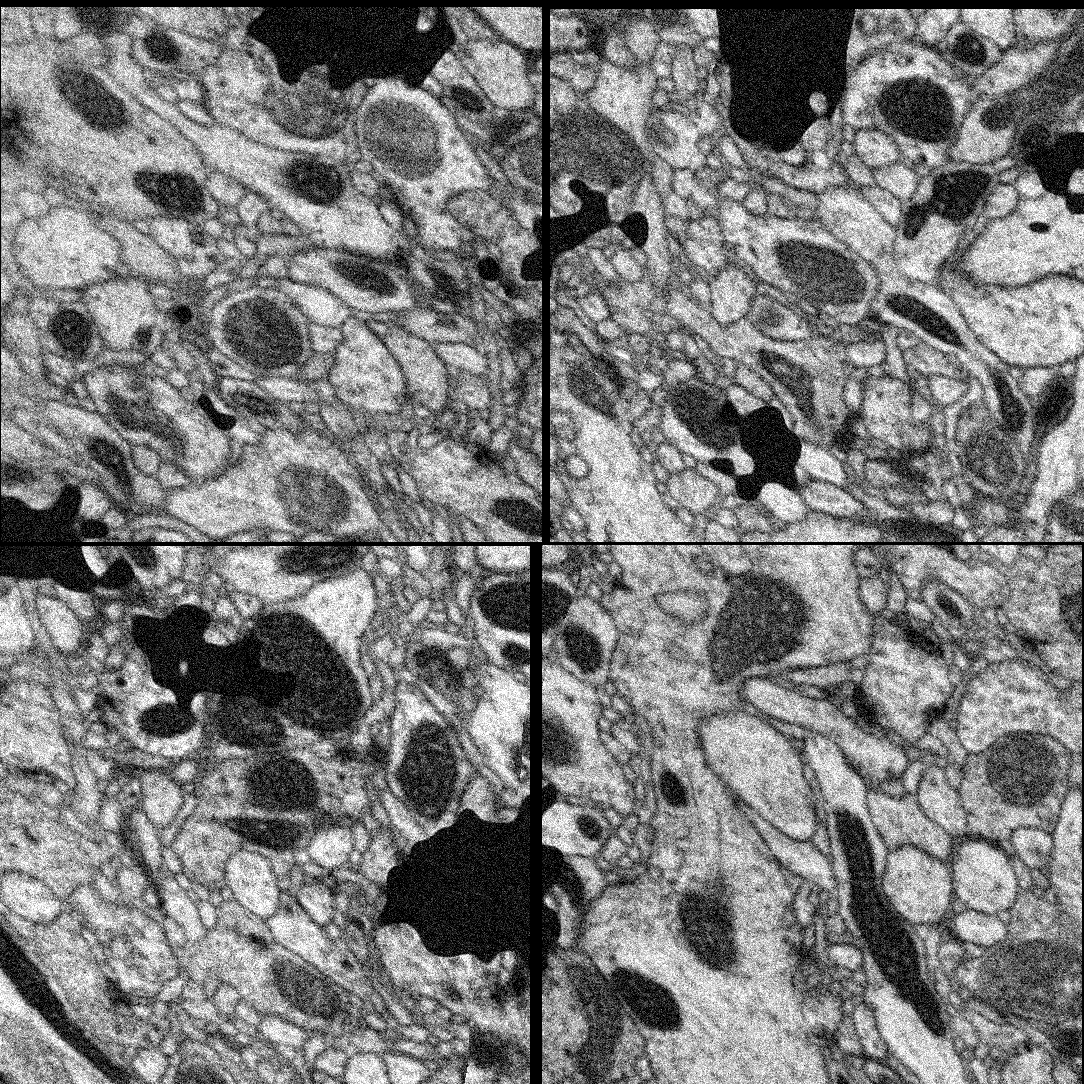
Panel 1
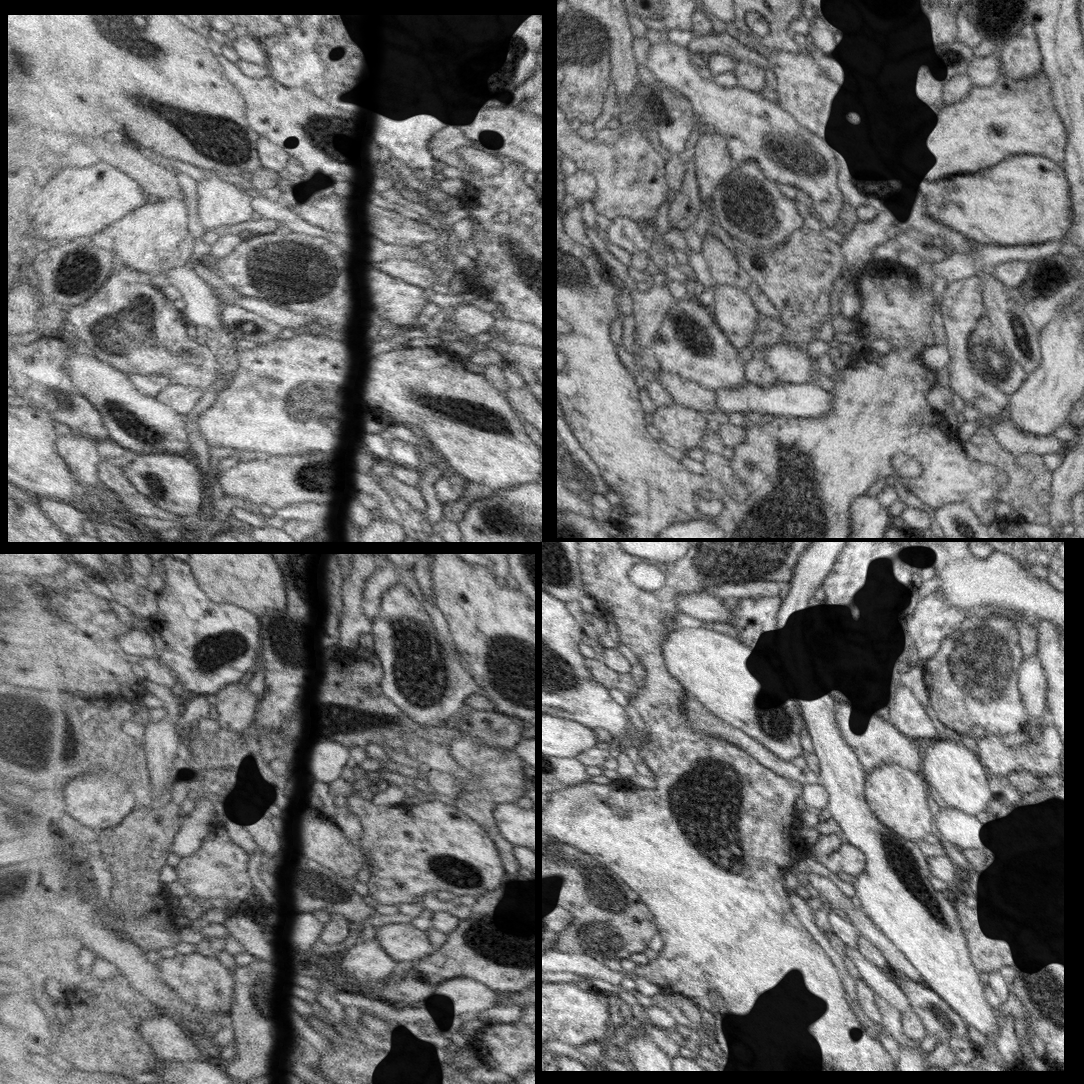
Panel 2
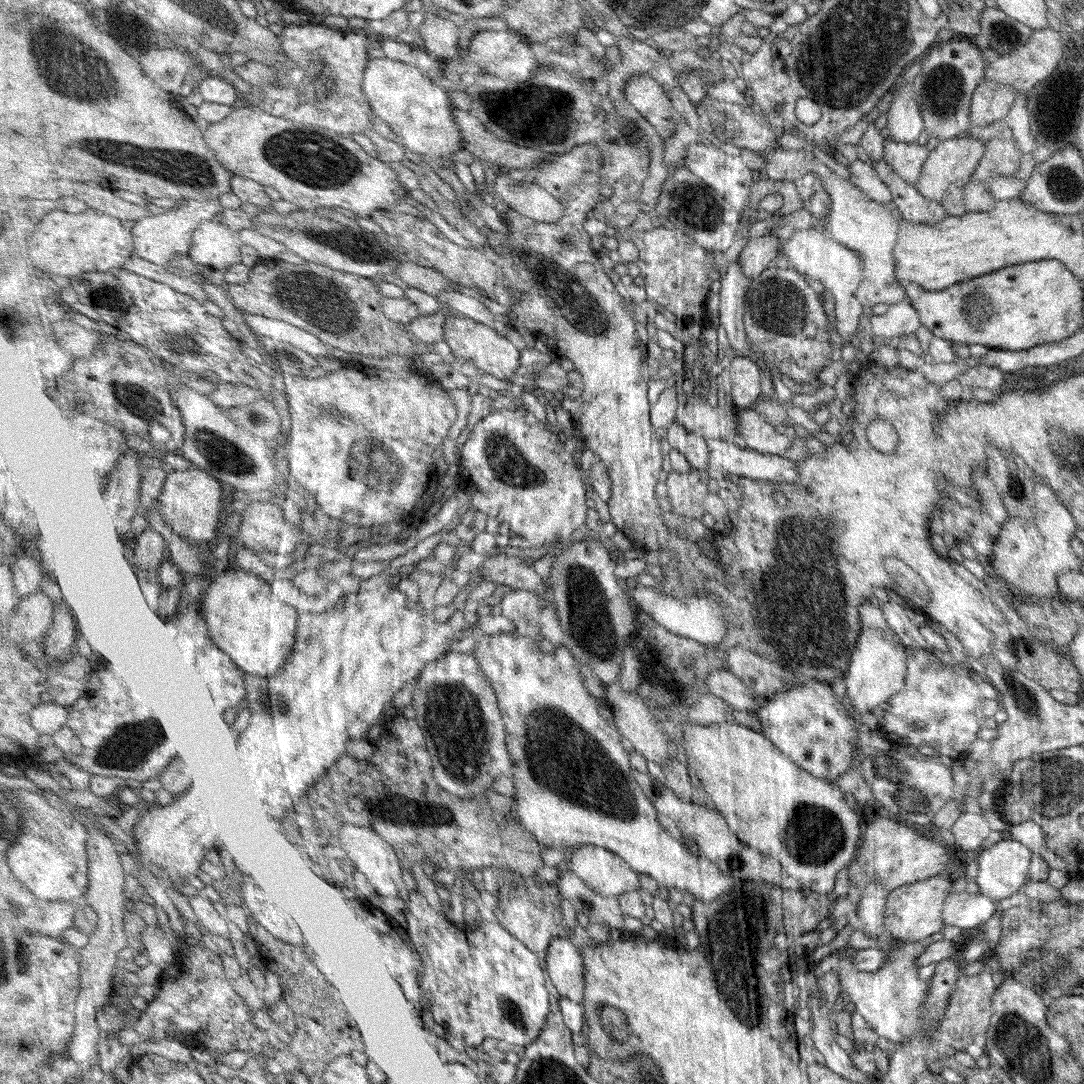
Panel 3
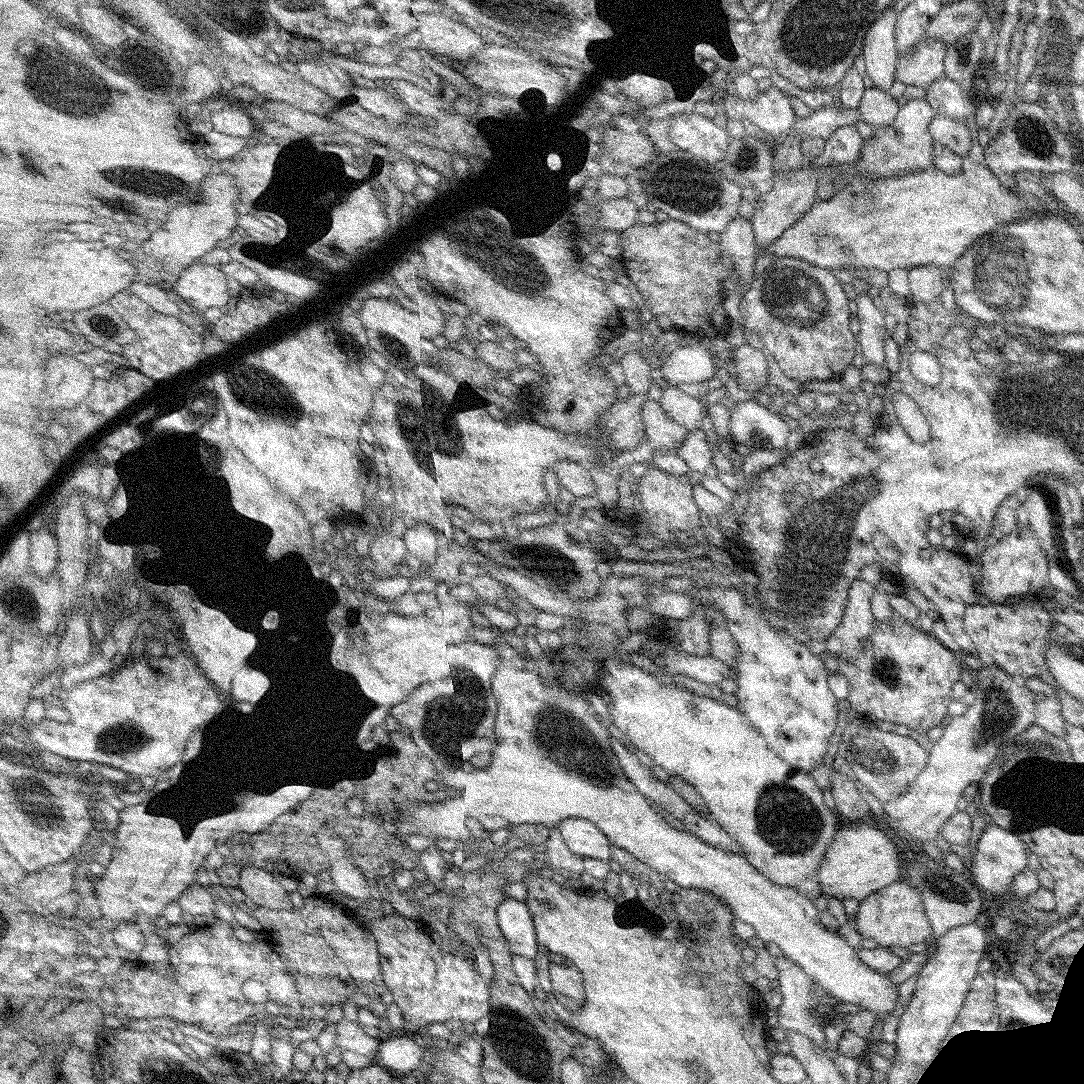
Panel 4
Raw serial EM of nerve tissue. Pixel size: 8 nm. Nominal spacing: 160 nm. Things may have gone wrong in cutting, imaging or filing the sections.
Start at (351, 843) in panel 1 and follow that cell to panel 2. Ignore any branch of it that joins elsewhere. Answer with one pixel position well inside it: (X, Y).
(325, 760)

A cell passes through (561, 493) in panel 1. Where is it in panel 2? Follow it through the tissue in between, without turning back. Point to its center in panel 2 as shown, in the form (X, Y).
(532, 410)

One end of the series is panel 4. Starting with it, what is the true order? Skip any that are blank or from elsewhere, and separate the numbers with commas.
4, 3, 2, 1

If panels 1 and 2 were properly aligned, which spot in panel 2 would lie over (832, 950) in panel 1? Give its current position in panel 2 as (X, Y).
(830, 851)

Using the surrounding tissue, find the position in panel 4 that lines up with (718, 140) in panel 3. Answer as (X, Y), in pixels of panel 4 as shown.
(718, 120)

